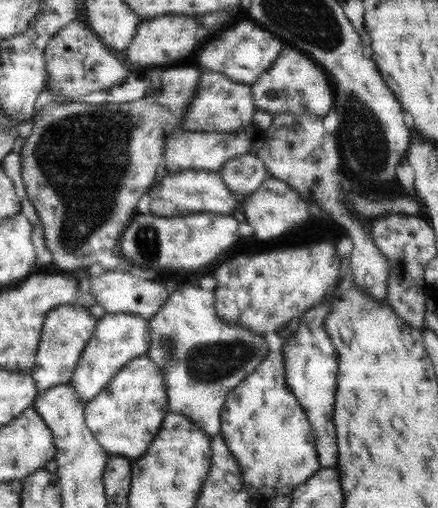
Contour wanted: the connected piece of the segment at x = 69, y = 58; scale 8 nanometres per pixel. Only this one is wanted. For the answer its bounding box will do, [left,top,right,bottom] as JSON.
[44,19,133,96]

